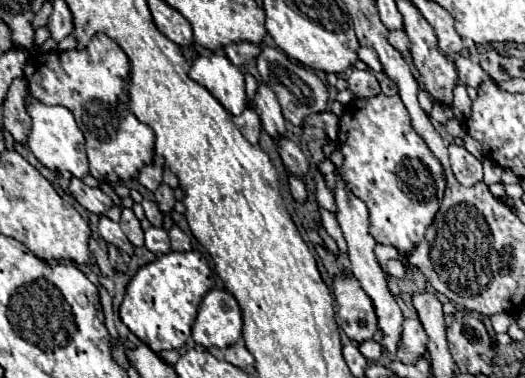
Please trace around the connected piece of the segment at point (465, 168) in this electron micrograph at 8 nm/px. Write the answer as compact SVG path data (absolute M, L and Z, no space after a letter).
M456 144L448 146L448 152L454 176L462 186L474 186L482 180L482 162L476 156L472 156L466 148Z

